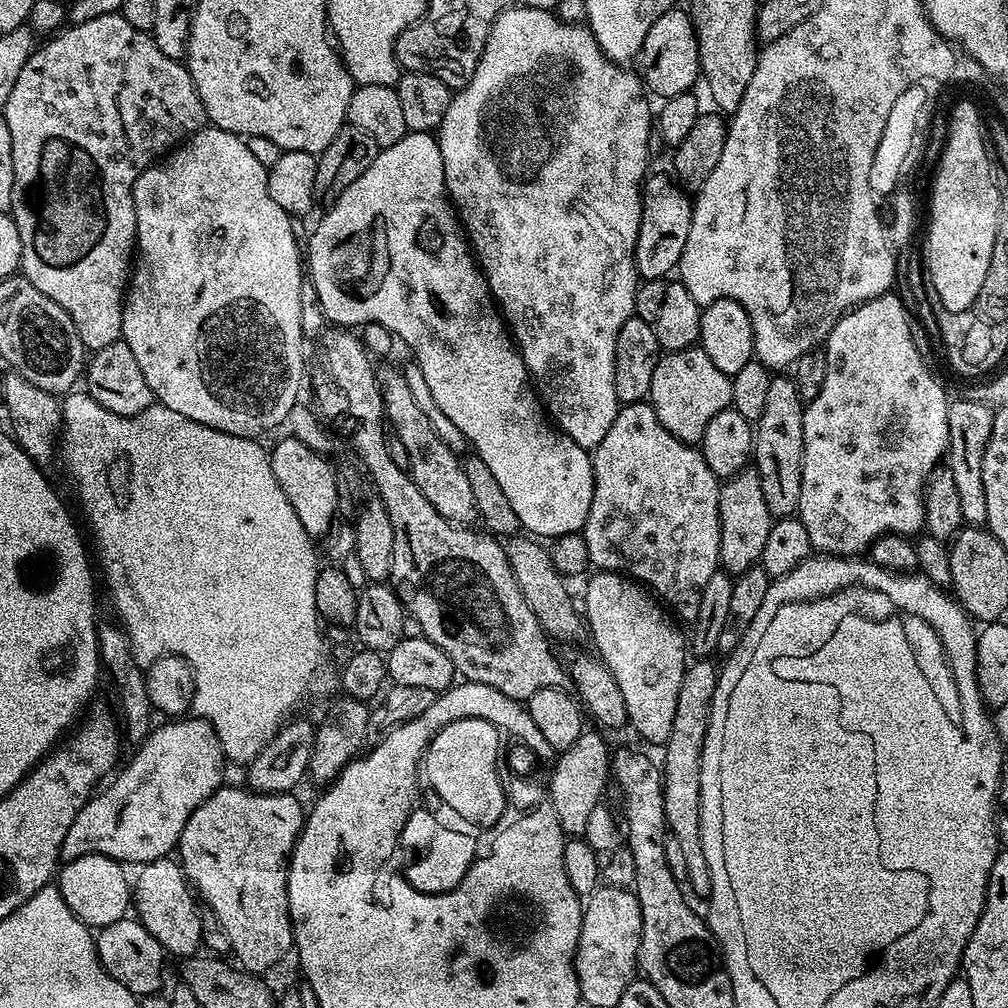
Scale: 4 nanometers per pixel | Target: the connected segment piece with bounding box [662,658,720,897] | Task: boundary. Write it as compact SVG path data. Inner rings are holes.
M696 658L691 661L684 669L684 677L682 678L682 686L678 686L678 703L674 709L674 722L670 726L670 738L664 745L662 745L662 752L664 752L664 764L662 760L662 779L664 782L664 809L666 810L666 822L668 823L668 836L671 839L676 839L676 848L680 851L680 860L684 863L684 872L688 875L687 887L692 887L691 895L696 896L709 896L713 895L712 891L712 879L710 878L710 866L706 862L706 845L704 842L704 835L702 834L702 818L700 817L700 755L702 754L702 746L706 742L706 730L708 729L708 723L710 722L710 710L712 709L712 699L714 698L714 690L716 689L716 683L720 677L717 665L712 665L713 661L708 658Z

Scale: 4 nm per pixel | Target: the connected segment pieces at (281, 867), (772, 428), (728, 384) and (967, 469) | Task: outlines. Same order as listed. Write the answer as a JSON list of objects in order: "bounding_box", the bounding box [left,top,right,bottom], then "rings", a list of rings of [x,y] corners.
[{"bounding_box":[178,786,306,974],"rings":[[[223,786],[190,814],[181,832],[178,860],[189,885],[206,907],[214,910],[226,938],[230,938],[231,955],[237,956],[235,959],[239,967],[253,974],[268,974],[264,972],[270,971],[294,948],[292,919],[288,913],[288,862],[292,858],[296,839],[304,828],[306,815],[305,805],[300,805],[298,797],[291,792],[262,794],[244,786]]]},{"bounding_box":[754,374,805,518],"rings":[[[788,374],[773,375],[766,410],[762,410],[762,418],[754,422],[754,467],[760,475],[762,494],[773,518],[797,515],[798,498],[802,494],[805,407],[805,401],[800,401],[800,392]]]},{"bounding_box":[648,346,732,446],"rings":[[[699,346],[664,352],[654,366],[648,400],[654,414],[658,414],[658,422],[662,422],[674,438],[696,446],[704,437],[706,426],[710,426],[710,418],[732,407],[732,377],[722,374],[722,370],[710,362],[706,350]]]},{"bounding_box":[946,398,994,526],"rings":[[[961,398],[961,400],[953,399],[948,405],[946,466],[954,474],[954,483],[958,485],[958,498],[962,505],[962,518],[968,526],[983,525],[988,518],[986,489],[982,487],[982,458],[993,426],[994,408],[991,404]]]}]

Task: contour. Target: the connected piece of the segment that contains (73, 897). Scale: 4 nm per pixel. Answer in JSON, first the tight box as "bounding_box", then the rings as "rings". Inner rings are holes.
{"bounding_box":[58,855,130,930],"rings":[[[90,855],[75,858],[65,863],[58,872],[58,887],[62,898],[68,903],[70,910],[76,913],[79,920],[84,921],[92,930],[110,926],[110,922],[125,919],[130,908],[130,884],[124,881],[123,863],[117,863],[110,857]]]}

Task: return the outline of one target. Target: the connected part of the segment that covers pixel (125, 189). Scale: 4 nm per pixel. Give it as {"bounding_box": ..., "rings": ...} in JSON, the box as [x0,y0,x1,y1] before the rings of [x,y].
{"bounding_box":[2,12,206,350],"rings":[[[111,12],[102,18],[90,18],[90,22],[65,27],[49,40],[52,40],[49,44],[41,43],[22,66],[10,96],[6,98],[2,107],[6,126],[10,126],[10,146],[14,150],[14,202],[10,215],[22,238],[20,272],[30,282],[34,282],[34,286],[38,286],[38,290],[42,290],[46,298],[58,302],[58,306],[62,306],[62,310],[70,314],[74,330],[78,330],[78,338],[82,338],[85,349],[95,350],[102,346],[110,346],[110,342],[121,339],[124,297],[130,283],[130,269],[134,264],[136,248],[136,219],[132,197],[134,182],[165,153],[175,149],[199,128],[205,127],[206,117],[202,98],[198,98],[198,90],[190,78],[187,67],[181,61],[166,58],[166,54],[158,50],[149,33],[134,30],[134,26],[130,26],[130,22],[126,22],[126,18],[119,12]]]}

